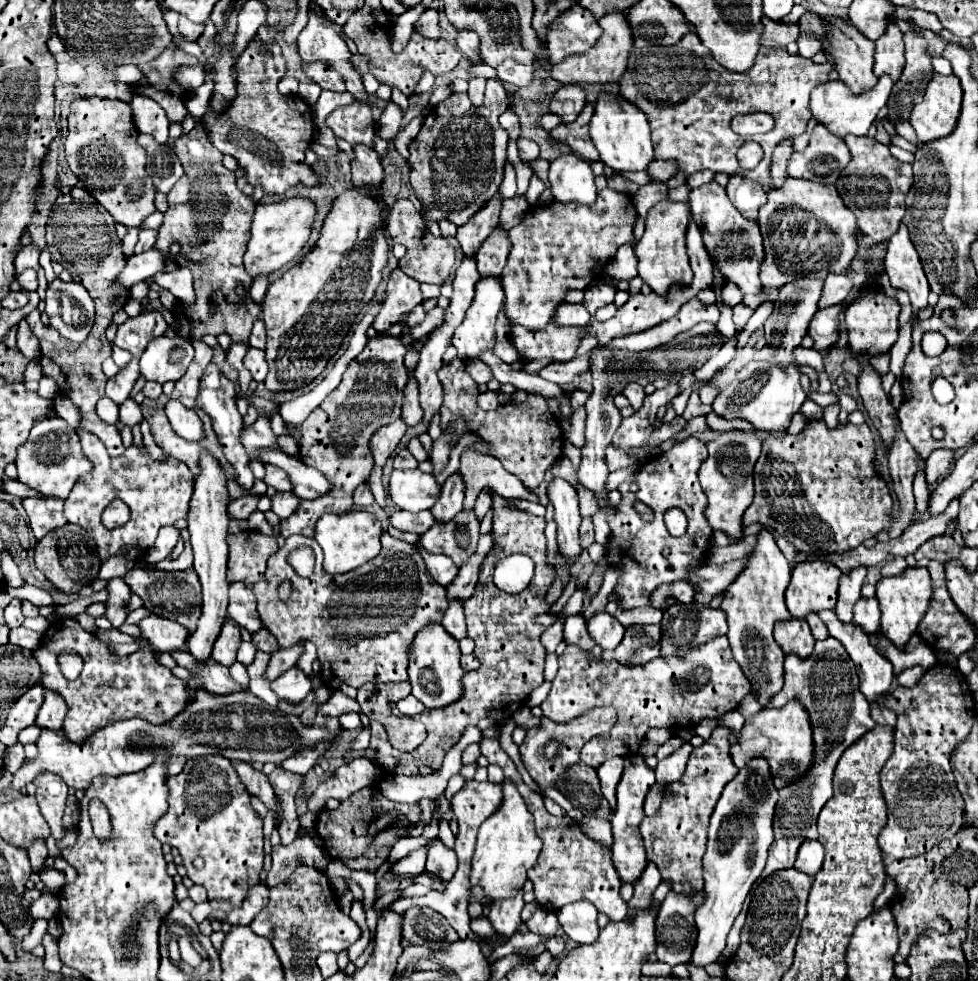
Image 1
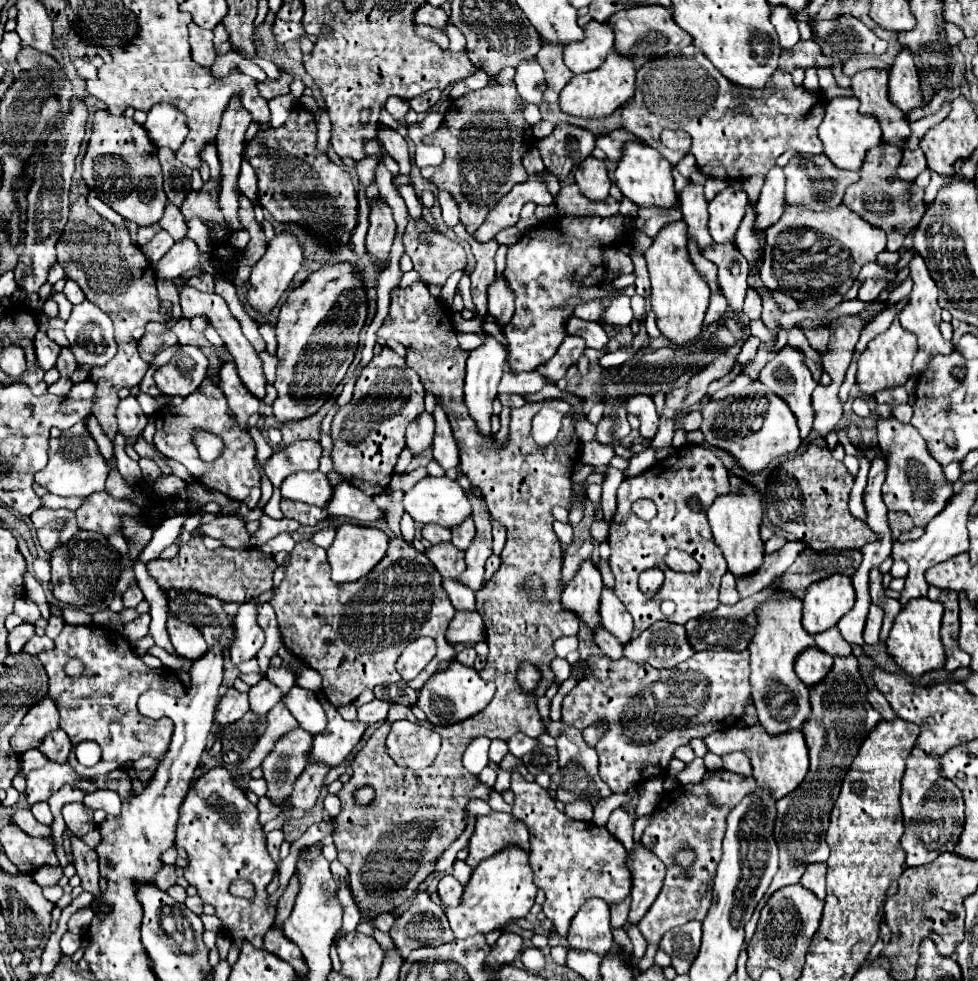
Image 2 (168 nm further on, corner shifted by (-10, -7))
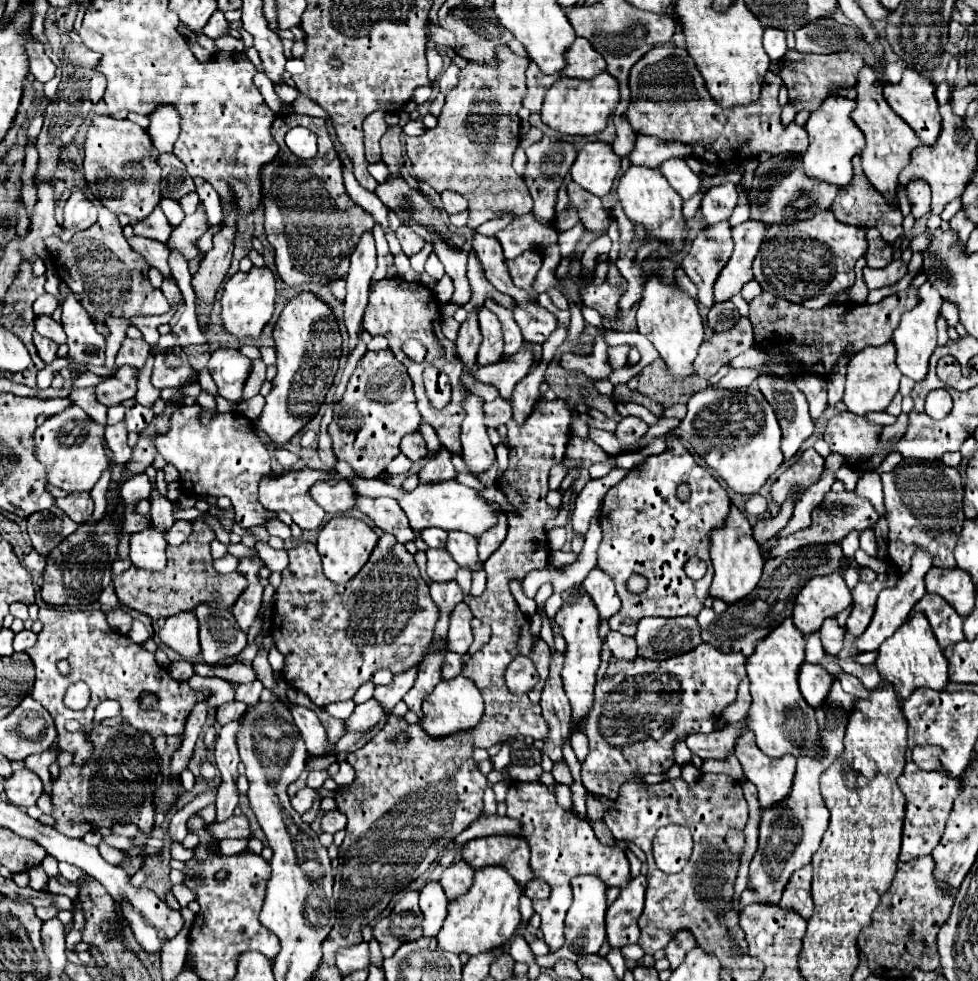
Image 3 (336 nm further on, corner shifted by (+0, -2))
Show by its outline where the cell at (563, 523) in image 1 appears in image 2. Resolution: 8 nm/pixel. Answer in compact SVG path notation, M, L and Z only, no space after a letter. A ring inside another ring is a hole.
M591 558L583 560L573 580L567 582L561 604L563 608L575 612L591 630L599 626L599 598L601 598L603 582L601 574Z

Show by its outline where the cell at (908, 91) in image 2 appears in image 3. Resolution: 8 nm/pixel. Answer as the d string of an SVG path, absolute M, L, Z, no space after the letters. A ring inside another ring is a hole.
M907 69L901 83L889 83L883 95L891 109L917 133L921 143L933 147L941 133L941 113L933 85Z

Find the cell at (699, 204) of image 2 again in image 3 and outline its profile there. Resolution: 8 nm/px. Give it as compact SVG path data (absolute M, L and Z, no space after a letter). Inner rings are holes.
M685 159L661 163L659 171L661 171L661 175L665 175L665 179L669 181L669 185L671 185L683 199L689 199L689 197L693 197L693 195L699 191L701 179L699 179L699 175L695 175L695 173L687 167Z

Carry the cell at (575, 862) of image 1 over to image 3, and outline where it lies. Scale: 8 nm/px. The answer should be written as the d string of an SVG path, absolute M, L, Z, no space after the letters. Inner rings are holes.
M511 783L507 791L507 817L523 823L523 831L531 845L531 869L537 879L551 885L551 897L545 901L533 901L535 913L541 917L543 941L549 953L555 953L563 943L565 913L571 907L569 881L577 875L597 875L609 887L625 887L629 881L629 861L623 849L603 845L589 825L589 821L577 819L571 811L557 805L555 795L543 783Z

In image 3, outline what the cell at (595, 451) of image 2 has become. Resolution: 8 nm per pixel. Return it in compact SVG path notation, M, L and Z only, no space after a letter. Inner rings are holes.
M623 417L621 423L617 425L617 431L615 435L621 439L621 441L637 441L641 439L645 433L647 433L647 423L637 419L637 417Z

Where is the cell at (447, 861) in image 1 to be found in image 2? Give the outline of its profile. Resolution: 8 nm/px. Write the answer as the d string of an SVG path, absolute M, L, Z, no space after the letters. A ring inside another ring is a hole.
M443 876L443 878L439 880L437 894L441 896L441 900L443 900L445 904L455 906L455 904L459 904L459 900L461 900L461 896L463 896L463 886L461 886L453 876Z

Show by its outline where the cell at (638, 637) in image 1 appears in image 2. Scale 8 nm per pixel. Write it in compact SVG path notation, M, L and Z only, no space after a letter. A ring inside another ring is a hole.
M655 622L623 648L623 656L661 670L675 668L679 662L693 656L693 650L687 642L683 626Z

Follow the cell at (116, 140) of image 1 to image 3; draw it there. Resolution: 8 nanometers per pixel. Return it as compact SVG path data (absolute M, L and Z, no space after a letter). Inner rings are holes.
M103 115L93 117L89 133L87 133L87 141L85 141L83 169L85 169L85 179L87 179L87 185L93 193L93 197L97 201L101 201L109 211L125 213L125 215L135 217L135 219L145 219L147 215L151 215L151 211L161 201L161 189L159 189L161 167L159 167L157 159L159 159L159 151L153 147L147 131L141 129L139 125L135 125L127 119L117 121L113 117L103 117Z

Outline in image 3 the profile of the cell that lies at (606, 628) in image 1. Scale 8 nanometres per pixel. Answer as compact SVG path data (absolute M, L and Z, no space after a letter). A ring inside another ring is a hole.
M599 567L591 569L591 573L585 577L583 589L593 599L593 603L597 607L601 619L609 619L613 613L617 613L621 609L621 601L619 601L617 593L615 593L613 581Z

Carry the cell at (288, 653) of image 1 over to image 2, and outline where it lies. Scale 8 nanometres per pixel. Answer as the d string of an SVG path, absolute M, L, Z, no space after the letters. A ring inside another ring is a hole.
M263 678L259 684L249 688L251 710L259 716L265 716L281 700L281 688L275 686L269 678Z

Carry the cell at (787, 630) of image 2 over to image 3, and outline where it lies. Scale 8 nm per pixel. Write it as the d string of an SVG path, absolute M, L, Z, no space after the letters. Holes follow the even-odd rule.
M787 617L777 629L773 629L763 641L759 641L757 651L747 659L747 675L751 679L753 703L749 709L749 727L755 733L757 747L779 759L783 755L823 759L825 751L819 741L819 727L813 707L805 703L799 691L799 669L805 661L805 637L793 625L793 619Z

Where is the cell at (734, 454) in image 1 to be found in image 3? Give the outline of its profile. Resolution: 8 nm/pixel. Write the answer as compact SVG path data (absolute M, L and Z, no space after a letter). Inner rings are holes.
M731 505L727 525L723 529L715 529L711 535L711 559L715 567L715 577L709 589L709 597L721 599L727 605L733 605L741 601L743 597L747 597L749 591L757 587L763 573L765 559L761 557L761 549L757 547L757 541L753 539L749 521L735 505Z

